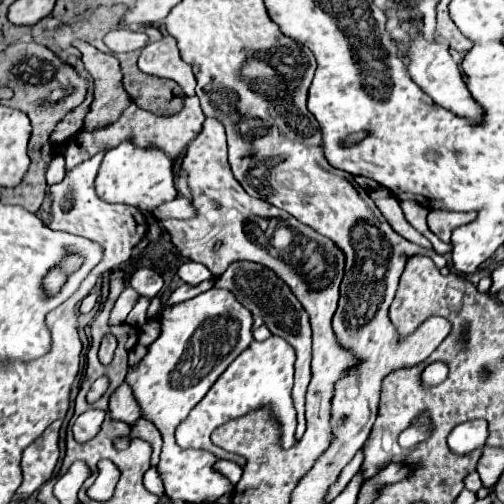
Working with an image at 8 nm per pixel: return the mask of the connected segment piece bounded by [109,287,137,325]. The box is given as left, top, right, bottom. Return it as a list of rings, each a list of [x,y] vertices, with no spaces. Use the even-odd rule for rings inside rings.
[[[127,287],[127,289],[119,295],[119,299],[115,301],[115,305],[113,305],[113,309],[111,309],[110,324],[121,325],[121,323],[125,323],[127,315],[129,315],[131,309],[133,309],[135,297],[137,297],[137,293],[135,293],[131,287]]]

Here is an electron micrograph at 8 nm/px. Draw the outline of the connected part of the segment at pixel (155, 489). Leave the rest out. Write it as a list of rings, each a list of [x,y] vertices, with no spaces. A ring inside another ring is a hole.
[[[153,467],[153,469],[149,469],[147,473],[145,473],[145,477],[143,477],[143,483],[145,483],[145,487],[153,493],[153,495],[163,495],[163,481],[159,479],[159,473],[157,473],[157,469]]]

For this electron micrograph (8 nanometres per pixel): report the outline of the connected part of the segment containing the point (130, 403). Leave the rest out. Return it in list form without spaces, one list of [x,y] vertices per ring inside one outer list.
[[[121,383],[119,389],[115,389],[113,395],[109,397],[109,415],[111,419],[117,419],[129,425],[133,425],[139,419],[139,405],[137,401],[133,401],[133,393],[127,383]]]

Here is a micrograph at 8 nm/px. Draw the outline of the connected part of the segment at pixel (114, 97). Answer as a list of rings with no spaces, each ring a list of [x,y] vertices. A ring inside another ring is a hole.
[[[75,41],[73,47],[81,51],[81,61],[83,61],[85,69],[89,71],[89,75],[94,81],[94,101],[91,103],[91,109],[89,109],[87,117],[85,117],[85,129],[93,131],[93,129],[99,129],[99,127],[105,127],[105,125],[117,121],[119,115],[123,113],[123,109],[129,107],[131,99],[123,89],[122,70],[119,69],[119,61],[113,55],[105,55],[105,53],[101,53],[99,49],[95,49],[93,45],[89,45],[85,41]]]

